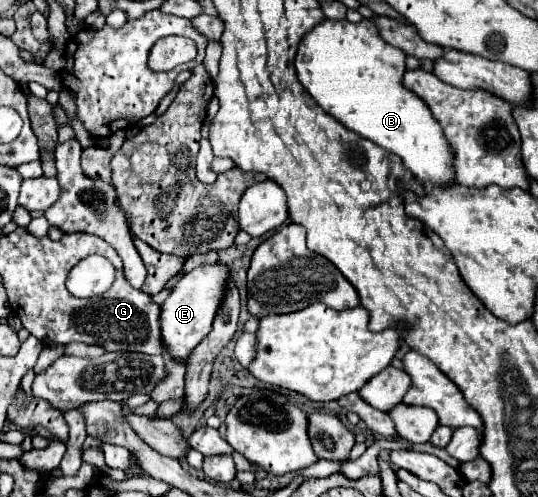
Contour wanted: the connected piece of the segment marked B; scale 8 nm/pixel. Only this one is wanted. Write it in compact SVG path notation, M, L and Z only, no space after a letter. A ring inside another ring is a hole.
M324 19L318 23L310 33L302 37L302 43L296 51L296 71L298 79L304 85L304 89L312 95L312 99L334 119L338 119L342 125L346 125L350 131L362 135L364 139L370 139L372 143L392 151L402 159L402 163L420 179L424 185L446 185L454 181L452 173L452 149L444 139L442 127L436 119L432 119L432 113L428 105L416 97L412 91L406 91L402 87L402 75L406 71L404 65L404 53L396 47L388 45L384 39L380 39L378 29L368 19L360 23L350 23L346 19Z

